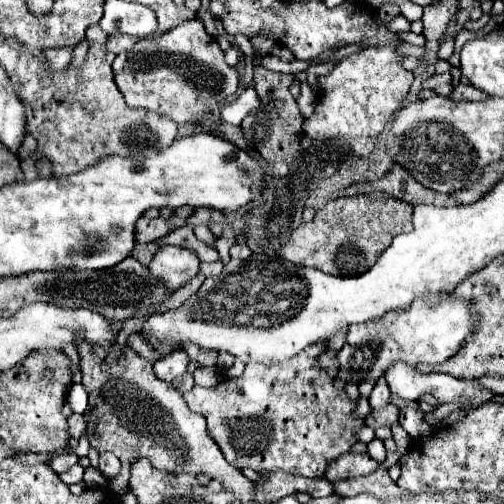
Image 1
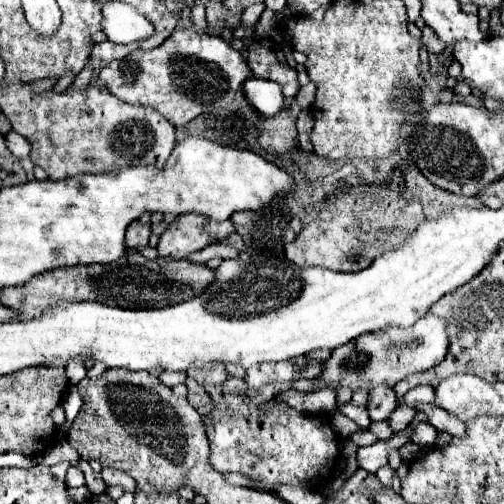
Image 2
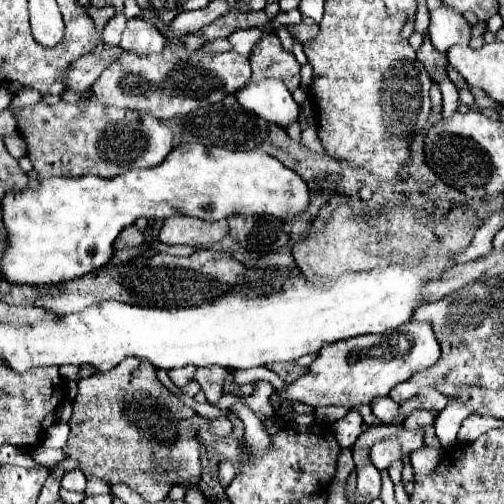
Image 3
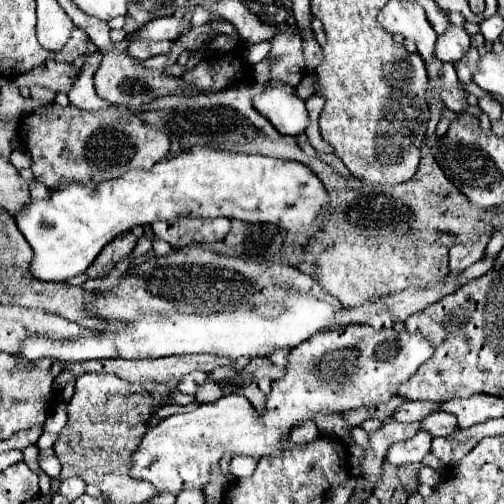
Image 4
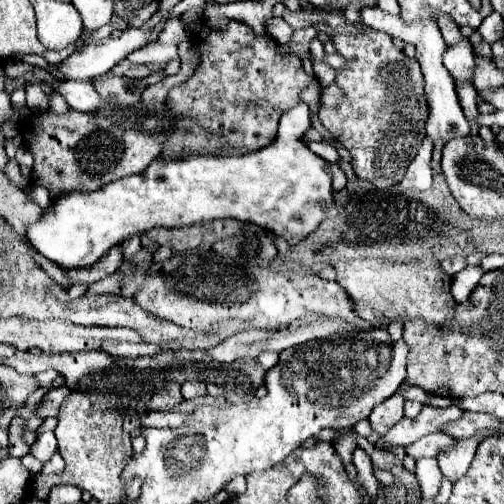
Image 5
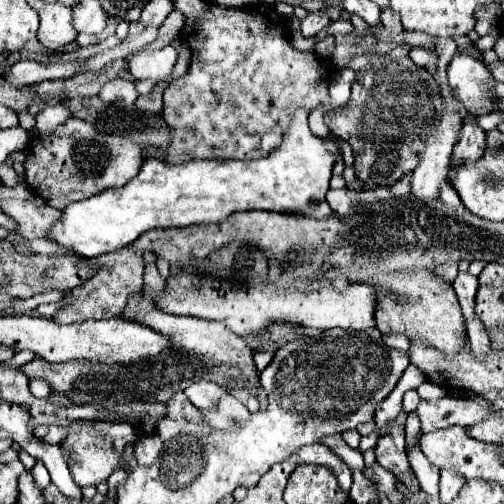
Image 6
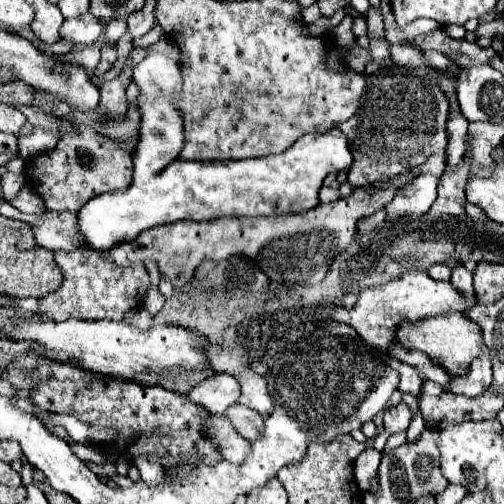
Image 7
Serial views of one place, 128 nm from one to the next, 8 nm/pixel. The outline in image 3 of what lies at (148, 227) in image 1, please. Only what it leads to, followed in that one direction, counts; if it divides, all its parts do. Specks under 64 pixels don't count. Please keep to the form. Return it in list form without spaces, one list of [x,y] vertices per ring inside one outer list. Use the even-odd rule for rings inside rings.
[[[132,224],[132,226],[122,230],[122,234],[114,242],[114,248],[122,250],[122,248],[128,248],[128,246],[140,246],[140,244],[144,244],[144,234]]]

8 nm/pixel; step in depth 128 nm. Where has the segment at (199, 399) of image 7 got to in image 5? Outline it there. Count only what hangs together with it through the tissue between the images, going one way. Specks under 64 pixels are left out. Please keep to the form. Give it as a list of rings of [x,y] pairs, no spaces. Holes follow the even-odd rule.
[[[186,380],[182,384],[182,396],[194,398],[194,396],[206,396],[206,384],[200,380]]]

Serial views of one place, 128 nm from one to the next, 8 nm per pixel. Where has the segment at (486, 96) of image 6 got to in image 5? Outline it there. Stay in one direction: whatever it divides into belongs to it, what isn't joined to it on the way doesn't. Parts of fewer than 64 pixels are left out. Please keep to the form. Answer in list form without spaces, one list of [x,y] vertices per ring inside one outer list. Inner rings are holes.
[[[462,38],[458,44],[448,46],[444,52],[444,66],[452,74],[454,80],[466,82],[472,78],[474,72],[474,52],[466,38]]]

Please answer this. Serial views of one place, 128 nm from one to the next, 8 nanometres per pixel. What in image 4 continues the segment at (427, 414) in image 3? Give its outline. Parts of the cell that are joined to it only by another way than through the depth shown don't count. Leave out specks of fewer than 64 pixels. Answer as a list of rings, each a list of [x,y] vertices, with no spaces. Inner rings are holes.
[[[432,412],[428,414],[422,422],[420,422],[422,430],[430,432],[432,436],[450,436],[452,432],[458,430],[456,426],[456,416],[448,414],[448,412]]]

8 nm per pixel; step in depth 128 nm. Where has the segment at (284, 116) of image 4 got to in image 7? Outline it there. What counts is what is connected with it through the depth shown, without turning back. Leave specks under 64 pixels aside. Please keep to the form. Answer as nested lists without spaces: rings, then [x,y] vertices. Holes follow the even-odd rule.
[[[330,130],[330,132],[326,132],[326,134],[318,134],[318,132],[310,132],[310,134],[304,134],[304,136],[300,136],[286,152],[282,152],[282,154],[272,154],[272,156],[264,156],[264,158],[248,158],[248,160],[222,160],[222,162],[194,162],[194,160],[174,160],[172,164],[168,164],[168,168],[164,168],[162,172],[160,172],[160,176],[158,178],[154,178],[154,180],[134,180],[134,169],[133,169],[133,180],[132,184],[130,184],[130,188],[128,190],[124,190],[124,192],[112,192],[112,194],[100,194],[100,196],[96,196],[96,198],[92,198],[92,200],[88,200],[80,210],[78,210],[78,230],[80,230],[80,236],[82,236],[82,242],[86,244],[86,246],[90,246],[92,250],[98,250],[98,252],[106,252],[106,250],[112,250],[114,246],[118,246],[118,244],[124,244],[124,242],[132,242],[140,232],[144,232],[144,230],[148,230],[148,228],[154,228],[154,226],[160,226],[160,224],[172,224],[172,222],[178,222],[178,220],[210,220],[210,218],[224,218],[224,216],[272,216],[272,214],[286,214],[286,212],[300,212],[300,210],[312,210],[312,208],[316,208],[318,204],[320,204],[320,200],[318,200],[318,192],[320,192],[320,188],[322,188],[322,182],[324,182],[324,178],[330,174],[330,172],[338,172],[338,170],[342,170],[342,168],[348,168],[352,164],[352,156],[350,156],[350,150],[348,150],[348,142],[346,142],[346,136],[340,132],[340,130]]]

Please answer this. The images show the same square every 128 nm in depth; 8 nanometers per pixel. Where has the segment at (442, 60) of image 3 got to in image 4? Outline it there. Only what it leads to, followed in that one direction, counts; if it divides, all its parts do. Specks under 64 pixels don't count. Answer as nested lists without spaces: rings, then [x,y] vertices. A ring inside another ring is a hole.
[[[438,58],[426,62],[426,70],[430,74],[430,80],[432,80],[432,86],[434,90],[440,94],[442,102],[446,106],[452,106],[454,112],[464,112],[466,110],[466,92],[456,76],[456,70],[452,64],[444,64],[440,62]]]

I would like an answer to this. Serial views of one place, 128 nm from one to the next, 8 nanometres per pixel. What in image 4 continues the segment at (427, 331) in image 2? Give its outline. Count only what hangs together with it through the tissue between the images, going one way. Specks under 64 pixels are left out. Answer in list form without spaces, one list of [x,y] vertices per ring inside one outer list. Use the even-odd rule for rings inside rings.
[[[350,326],[346,330],[326,330],[312,336],[308,342],[300,344],[290,352],[290,362],[286,366],[286,376],[282,380],[272,382],[272,392],[266,400],[266,414],[252,412],[252,404],[242,394],[224,394],[220,400],[212,404],[200,404],[192,412],[172,414],[152,426],[146,436],[142,438],[140,448],[132,456],[132,476],[152,482],[160,492],[178,494],[186,488],[204,488],[208,484],[208,476],[214,464],[222,460],[224,454],[236,456],[246,454],[252,458],[264,458],[270,454],[280,454],[280,442],[288,440],[292,428],[300,426],[306,420],[312,420],[316,412],[320,414],[342,414],[352,408],[370,408],[388,402],[396,388],[414,376],[420,364],[432,358],[432,344],[420,334],[412,334],[408,330],[396,332],[394,328],[388,330],[372,330],[368,326]]]

